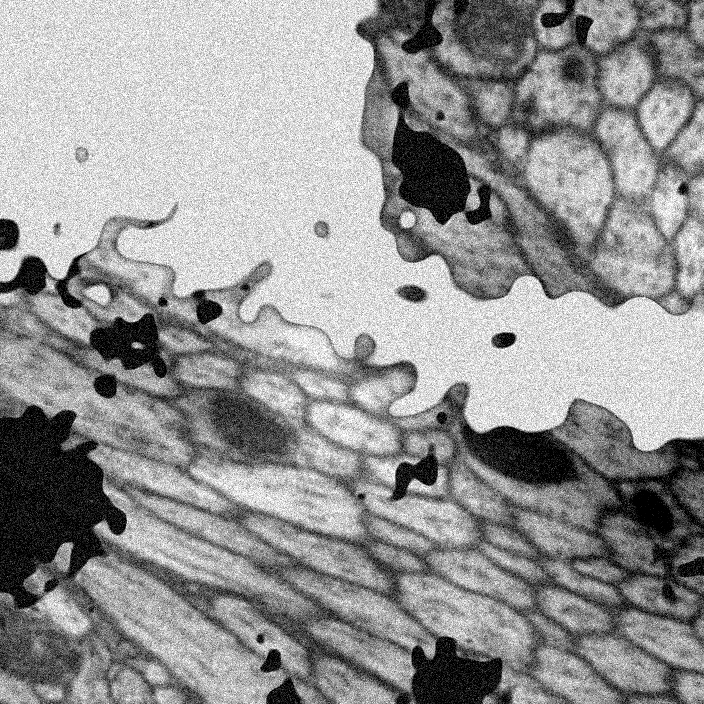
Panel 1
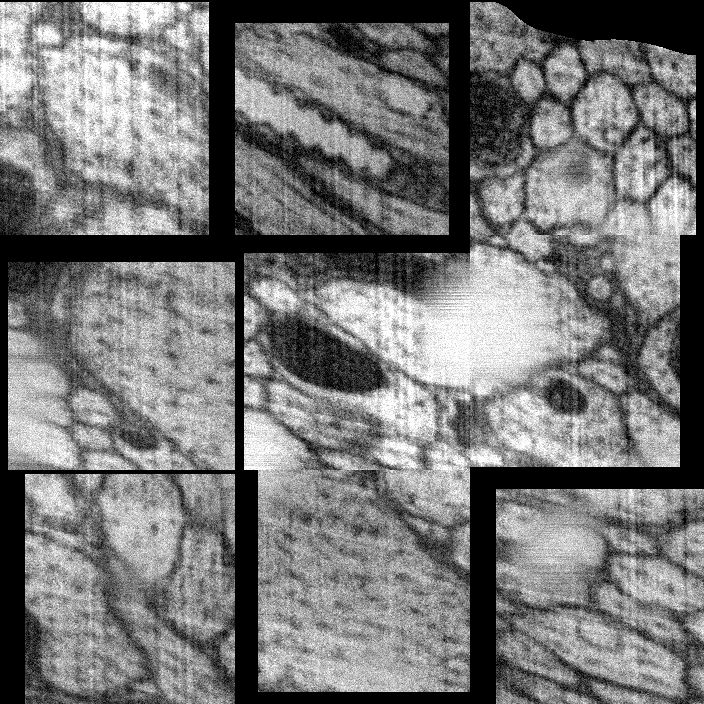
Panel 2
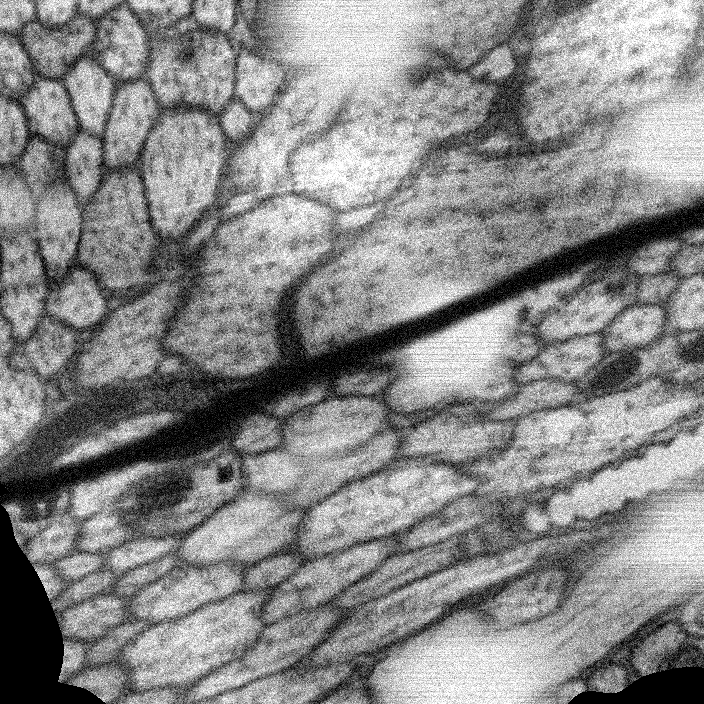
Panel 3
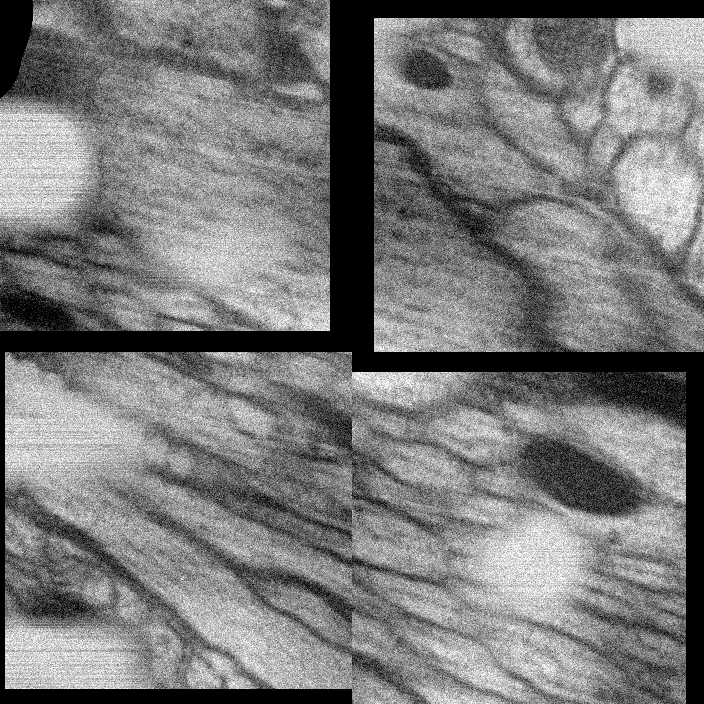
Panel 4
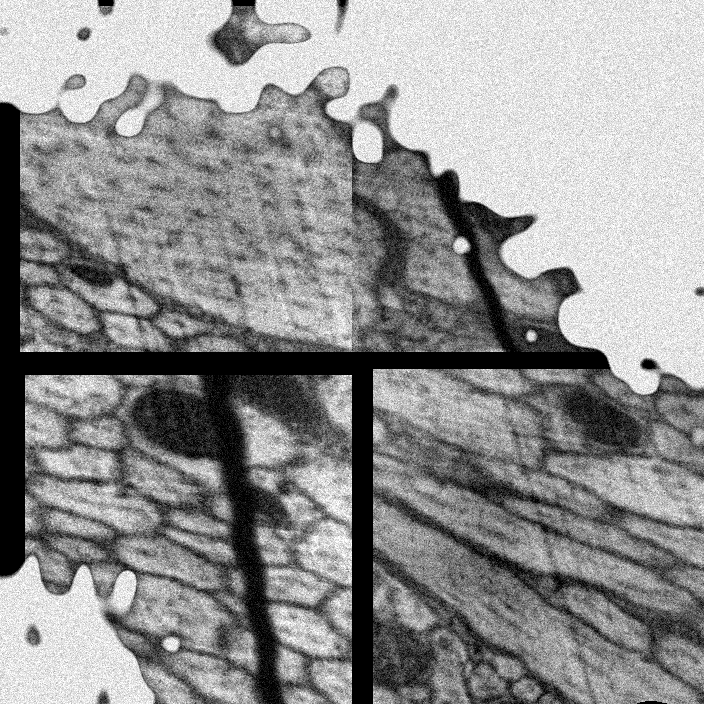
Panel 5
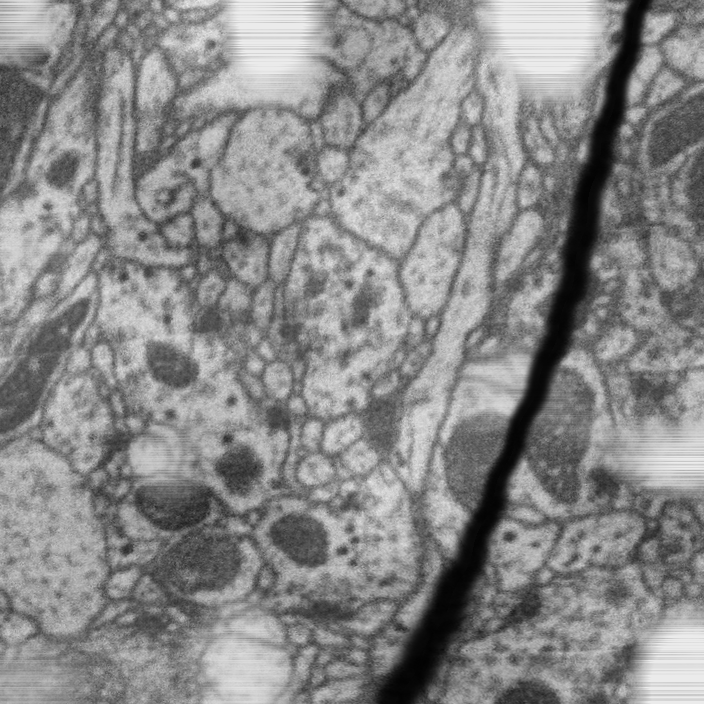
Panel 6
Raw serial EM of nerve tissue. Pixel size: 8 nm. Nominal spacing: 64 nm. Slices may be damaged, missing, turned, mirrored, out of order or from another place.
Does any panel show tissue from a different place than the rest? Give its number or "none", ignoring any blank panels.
6

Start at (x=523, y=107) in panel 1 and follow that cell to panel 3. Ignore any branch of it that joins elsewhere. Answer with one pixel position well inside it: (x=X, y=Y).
(x=185, y=65)

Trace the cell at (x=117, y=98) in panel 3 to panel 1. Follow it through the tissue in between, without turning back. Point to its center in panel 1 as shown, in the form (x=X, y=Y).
(x=636, y=168)

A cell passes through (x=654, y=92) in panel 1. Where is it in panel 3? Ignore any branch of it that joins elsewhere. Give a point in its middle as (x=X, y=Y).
(x=90, y=90)

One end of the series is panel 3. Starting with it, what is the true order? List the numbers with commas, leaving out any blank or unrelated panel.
3, 2, 4, 5, 1

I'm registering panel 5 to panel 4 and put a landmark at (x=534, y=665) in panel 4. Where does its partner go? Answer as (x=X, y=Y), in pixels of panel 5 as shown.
(x=156, y=618)

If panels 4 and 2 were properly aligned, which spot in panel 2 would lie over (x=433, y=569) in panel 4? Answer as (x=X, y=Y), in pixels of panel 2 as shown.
(x=654, y=680)

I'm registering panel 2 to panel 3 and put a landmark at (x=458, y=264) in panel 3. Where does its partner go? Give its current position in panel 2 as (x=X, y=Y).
(x=338, y=570)

